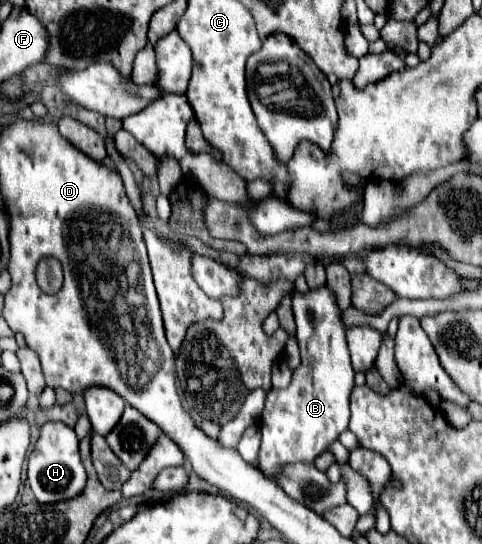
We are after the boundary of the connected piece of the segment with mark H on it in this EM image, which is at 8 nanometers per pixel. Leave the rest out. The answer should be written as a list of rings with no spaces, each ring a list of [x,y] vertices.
[[[47,420],[41,426],[41,434],[35,442],[35,448],[33,448],[31,456],[29,456],[27,480],[31,484],[31,490],[33,490],[35,498],[41,504],[71,500],[85,490],[87,472],[85,472],[85,466],[81,464],[79,438],[77,438],[73,428],[69,428],[63,422],[51,422],[51,420]]]

